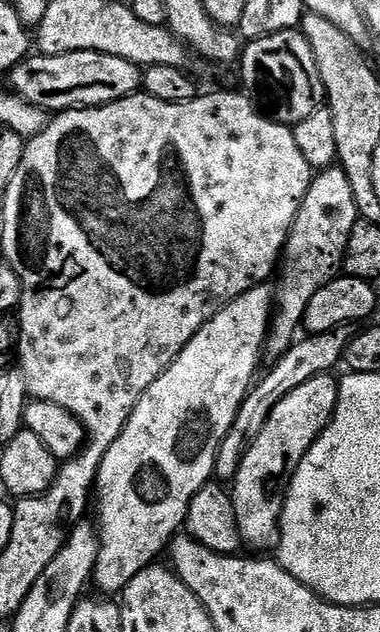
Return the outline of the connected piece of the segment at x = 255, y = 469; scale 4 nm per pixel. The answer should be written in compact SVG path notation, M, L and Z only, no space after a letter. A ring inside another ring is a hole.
M324 373L307 379L303 387L295 387L287 399L283 399L271 411L267 427L259 431L259 439L251 443L237 476L231 482L236 518L241 521L243 541L253 549L272 550L276 546L281 527L281 512L285 506L285 491L295 475L303 455L322 433L337 406L336 376Z

